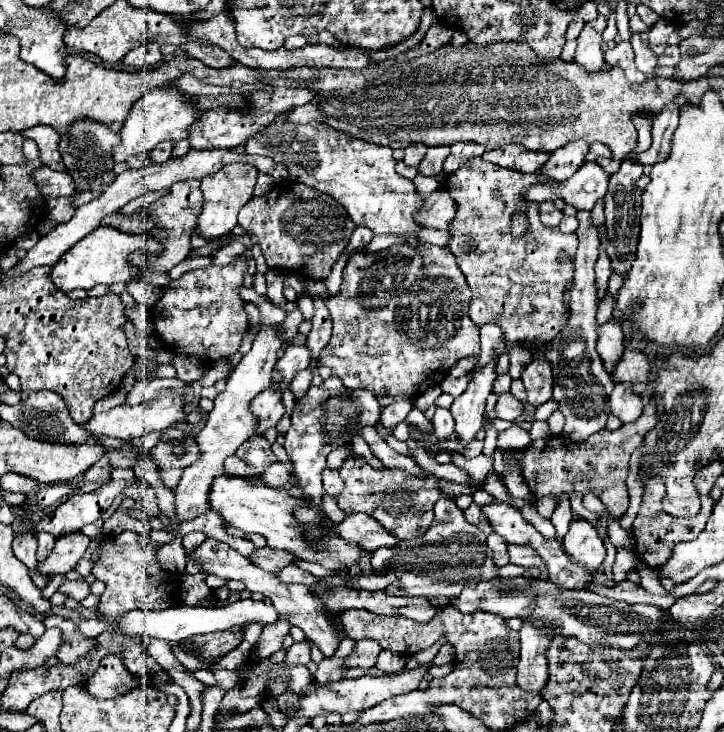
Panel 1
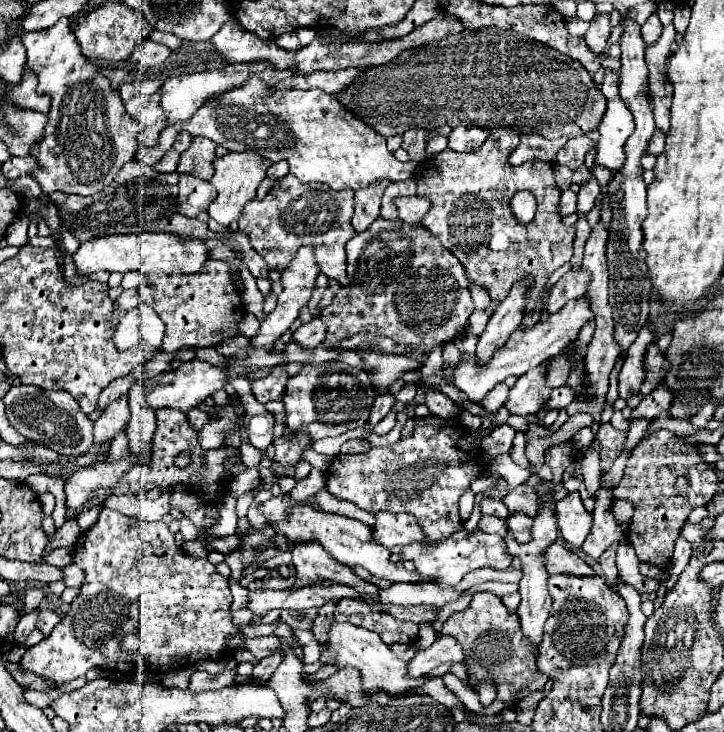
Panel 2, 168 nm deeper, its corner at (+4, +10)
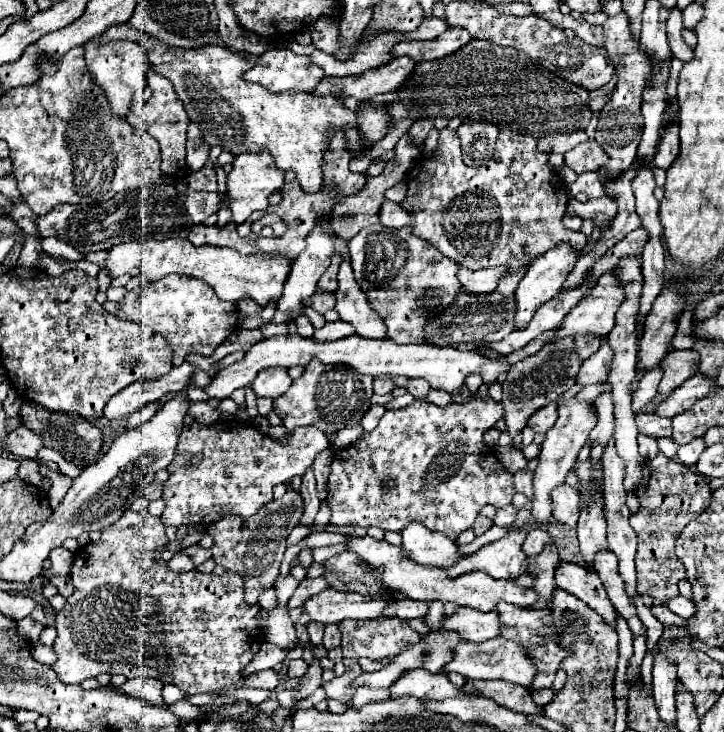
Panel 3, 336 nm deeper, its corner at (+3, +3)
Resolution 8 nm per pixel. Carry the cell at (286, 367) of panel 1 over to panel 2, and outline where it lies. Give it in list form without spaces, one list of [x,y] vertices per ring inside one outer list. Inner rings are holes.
[[[320,318],[308,322],[308,324],[302,324],[294,334],[292,334],[292,340],[304,348],[304,350],[310,350],[310,348],[316,348],[326,336],[326,326]]]

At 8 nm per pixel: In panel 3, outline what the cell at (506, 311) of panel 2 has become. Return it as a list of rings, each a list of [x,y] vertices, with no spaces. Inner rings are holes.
[[[559,243],[559,247],[555,247],[555,249],[551,249],[551,251],[543,253],[543,255],[539,255],[539,259],[531,261],[531,267],[529,267],[527,275],[523,277],[523,281],[519,283],[519,287],[515,291],[515,295],[517,295],[515,329],[525,329],[529,325],[529,321],[533,319],[535,311],[543,303],[547,303],[549,299],[553,299],[559,293],[563,281],[567,279],[567,275],[571,273],[571,269],[575,267],[575,263],[579,261],[579,257],[581,257],[581,251],[575,251],[575,247],[571,247],[569,243]]]

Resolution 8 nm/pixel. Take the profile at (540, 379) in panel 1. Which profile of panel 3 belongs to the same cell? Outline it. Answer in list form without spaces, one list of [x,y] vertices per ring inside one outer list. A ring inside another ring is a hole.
[[[603,341],[601,349],[597,353],[593,353],[581,365],[579,375],[577,375],[577,383],[581,383],[583,387],[587,387],[587,385],[595,385],[595,383],[607,381],[607,375],[611,371],[611,359],[613,359],[613,351],[611,351],[609,343]]]

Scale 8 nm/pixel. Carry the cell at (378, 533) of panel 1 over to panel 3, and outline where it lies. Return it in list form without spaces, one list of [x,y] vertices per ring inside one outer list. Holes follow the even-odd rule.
[[[409,523],[403,531],[403,549],[409,553],[409,559],[421,565],[431,567],[453,567],[463,553],[459,553],[459,547],[453,539],[439,531],[429,531],[421,523]]]

